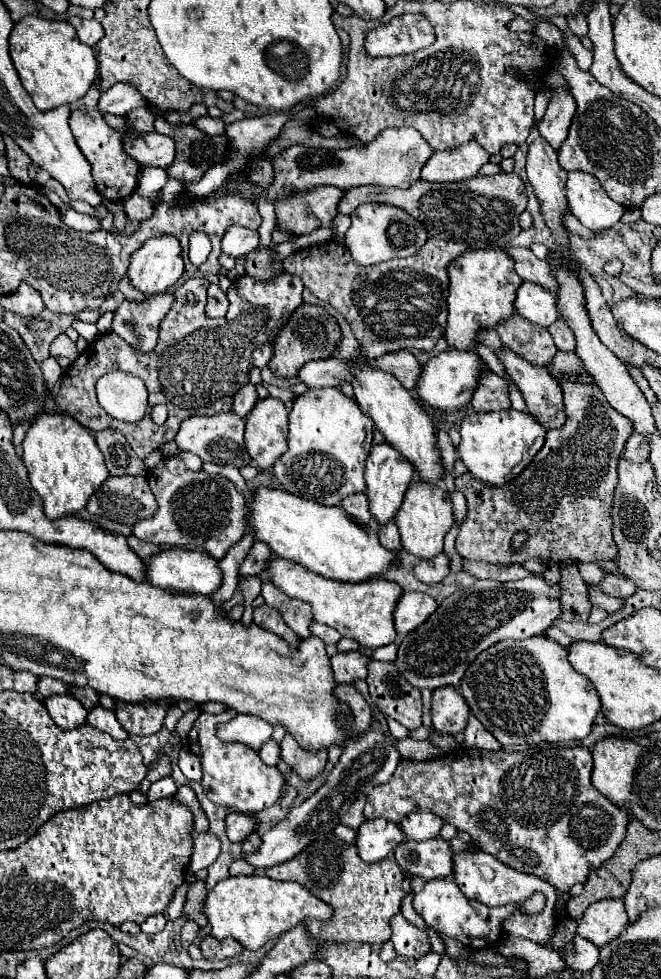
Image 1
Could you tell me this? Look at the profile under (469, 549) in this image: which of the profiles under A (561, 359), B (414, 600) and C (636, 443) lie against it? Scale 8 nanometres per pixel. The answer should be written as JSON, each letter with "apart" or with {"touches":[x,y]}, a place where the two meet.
{"A":{"touches":[583,379]},"B":"apart","C":{"touches":[624,445]}}

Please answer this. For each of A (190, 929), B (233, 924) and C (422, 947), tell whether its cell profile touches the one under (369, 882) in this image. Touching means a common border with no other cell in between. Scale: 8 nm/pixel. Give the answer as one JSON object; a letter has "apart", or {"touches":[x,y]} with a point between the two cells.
{"A":"apart","B":{"touches":[309,892]},"C":{"touches":[390,926]}}

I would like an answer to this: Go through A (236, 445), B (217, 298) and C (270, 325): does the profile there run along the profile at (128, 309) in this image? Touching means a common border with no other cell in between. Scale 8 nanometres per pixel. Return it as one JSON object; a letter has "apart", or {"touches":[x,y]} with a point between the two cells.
{"A":"apart","B":"apart","C":{"touches":[157,335]}}

